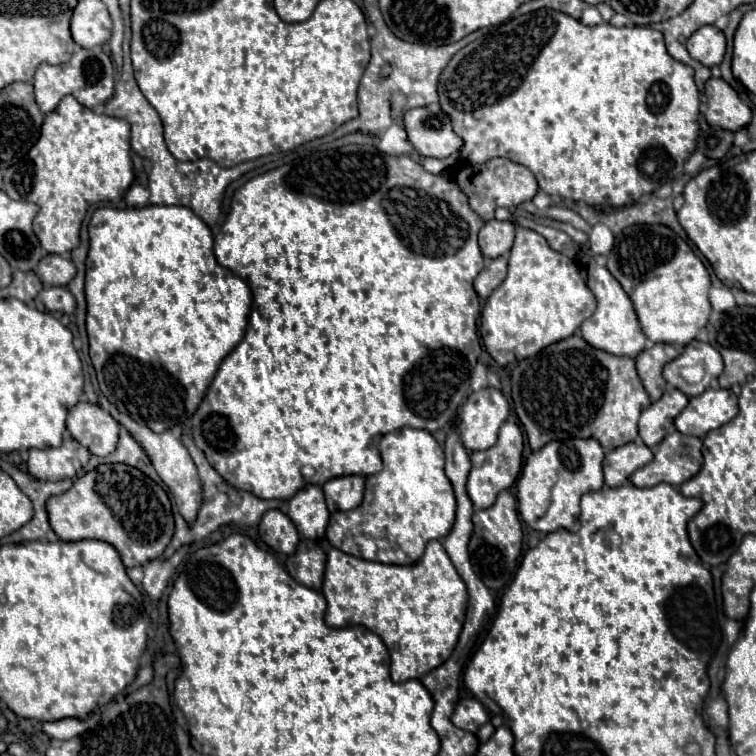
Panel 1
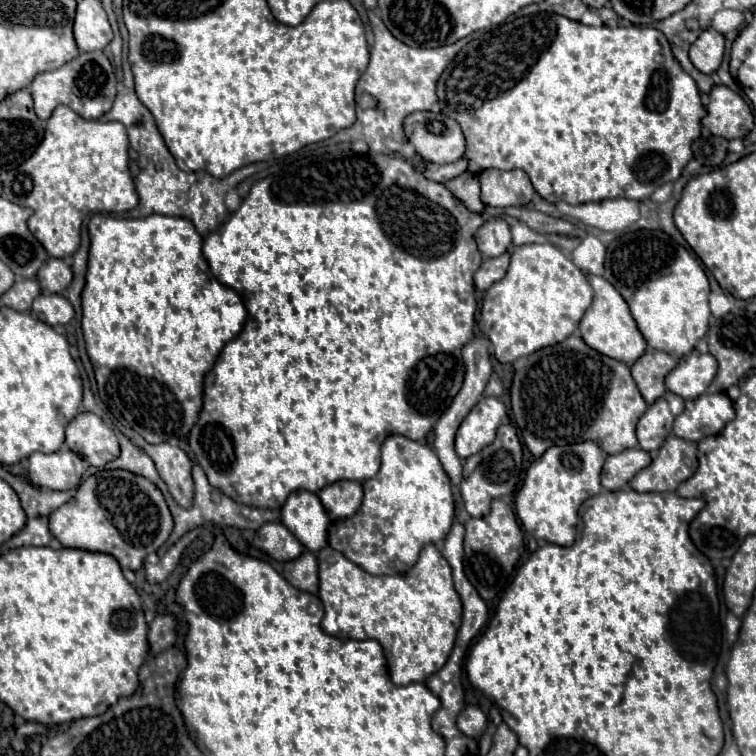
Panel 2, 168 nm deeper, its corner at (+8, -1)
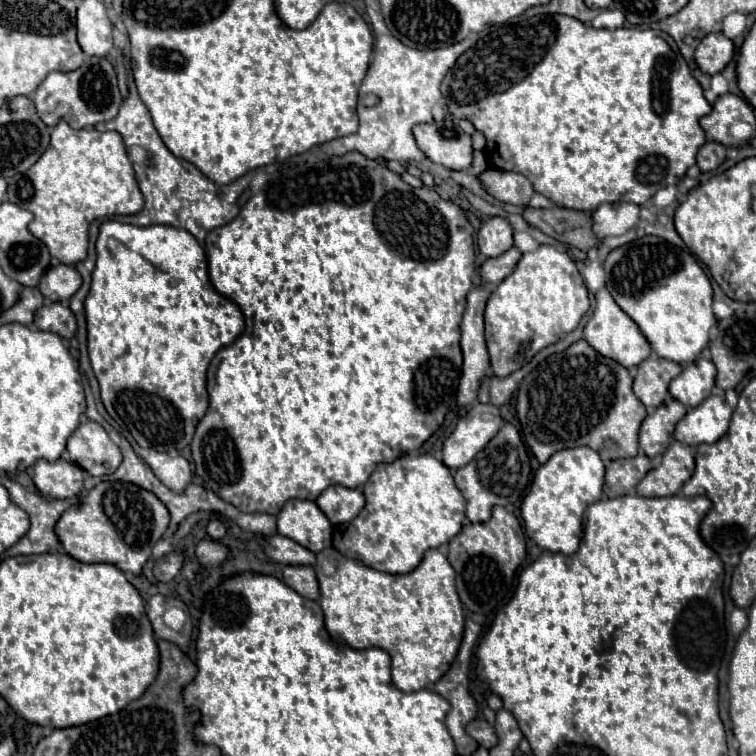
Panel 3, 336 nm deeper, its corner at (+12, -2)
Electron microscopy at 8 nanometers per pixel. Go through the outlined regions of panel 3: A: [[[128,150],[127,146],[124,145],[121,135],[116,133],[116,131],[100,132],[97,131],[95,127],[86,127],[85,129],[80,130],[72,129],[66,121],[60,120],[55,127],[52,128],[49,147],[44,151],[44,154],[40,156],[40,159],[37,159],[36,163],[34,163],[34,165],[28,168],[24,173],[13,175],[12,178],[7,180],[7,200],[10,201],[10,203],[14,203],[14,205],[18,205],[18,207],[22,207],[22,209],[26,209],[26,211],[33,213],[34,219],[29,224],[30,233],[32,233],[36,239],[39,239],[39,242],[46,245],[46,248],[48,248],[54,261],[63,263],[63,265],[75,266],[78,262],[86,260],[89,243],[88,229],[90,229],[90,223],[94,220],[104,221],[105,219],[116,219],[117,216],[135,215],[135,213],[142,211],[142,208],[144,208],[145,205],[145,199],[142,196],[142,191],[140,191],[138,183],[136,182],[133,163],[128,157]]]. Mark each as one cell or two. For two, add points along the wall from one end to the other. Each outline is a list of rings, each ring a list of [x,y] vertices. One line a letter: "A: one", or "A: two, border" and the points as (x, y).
A: one

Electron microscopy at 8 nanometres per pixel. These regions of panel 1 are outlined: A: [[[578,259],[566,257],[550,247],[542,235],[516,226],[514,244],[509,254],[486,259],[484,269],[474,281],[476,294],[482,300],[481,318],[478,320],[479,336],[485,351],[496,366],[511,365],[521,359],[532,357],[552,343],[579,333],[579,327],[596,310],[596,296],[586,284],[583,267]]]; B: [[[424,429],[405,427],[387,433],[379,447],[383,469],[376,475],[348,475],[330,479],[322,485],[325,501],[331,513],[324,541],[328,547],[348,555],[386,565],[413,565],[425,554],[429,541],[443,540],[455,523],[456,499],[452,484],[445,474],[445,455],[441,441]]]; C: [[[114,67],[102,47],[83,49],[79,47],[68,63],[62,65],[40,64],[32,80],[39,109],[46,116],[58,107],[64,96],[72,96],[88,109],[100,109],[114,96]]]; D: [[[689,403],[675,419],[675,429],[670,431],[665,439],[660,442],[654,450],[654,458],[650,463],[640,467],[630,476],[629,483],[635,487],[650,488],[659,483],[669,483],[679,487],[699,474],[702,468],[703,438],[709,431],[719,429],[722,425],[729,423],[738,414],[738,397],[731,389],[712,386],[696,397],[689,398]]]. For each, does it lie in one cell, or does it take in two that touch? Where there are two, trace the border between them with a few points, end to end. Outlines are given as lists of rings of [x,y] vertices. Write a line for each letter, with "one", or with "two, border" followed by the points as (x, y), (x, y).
A: two, border (508, 255), (505, 276), (482, 301)
B: two, border (365, 476), (362, 501), (355, 508), (331, 514)
C: one
D: two, border (674, 429), (684, 434), (697, 436), (702, 440)

